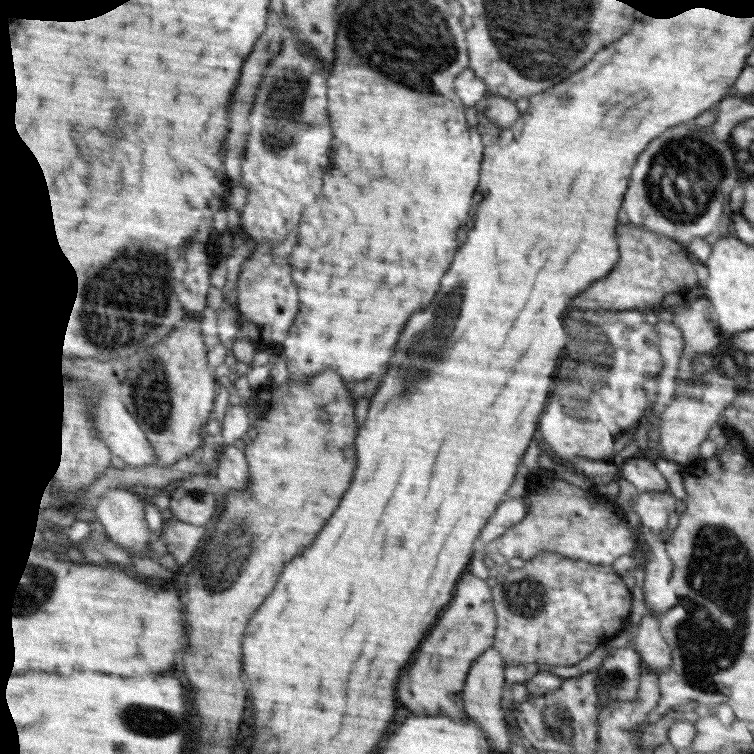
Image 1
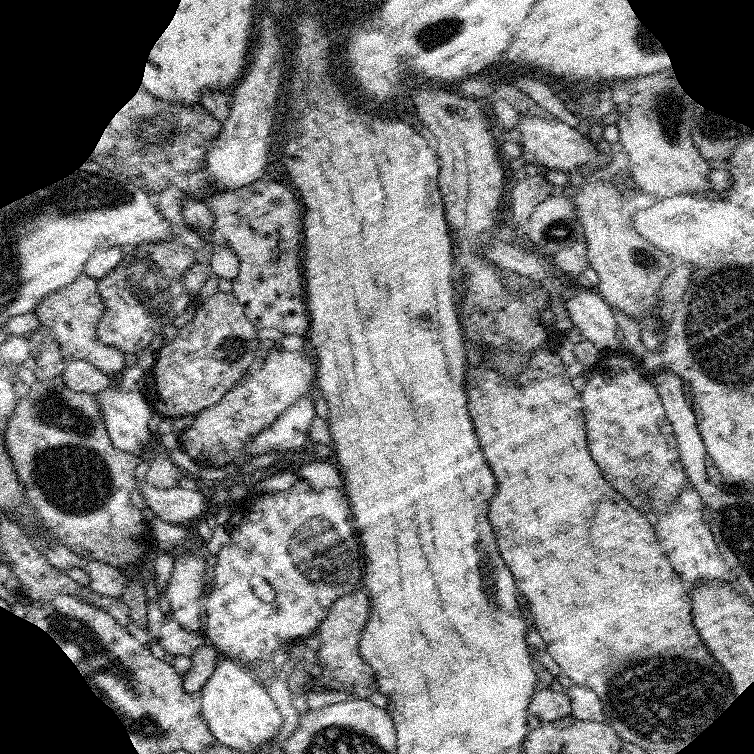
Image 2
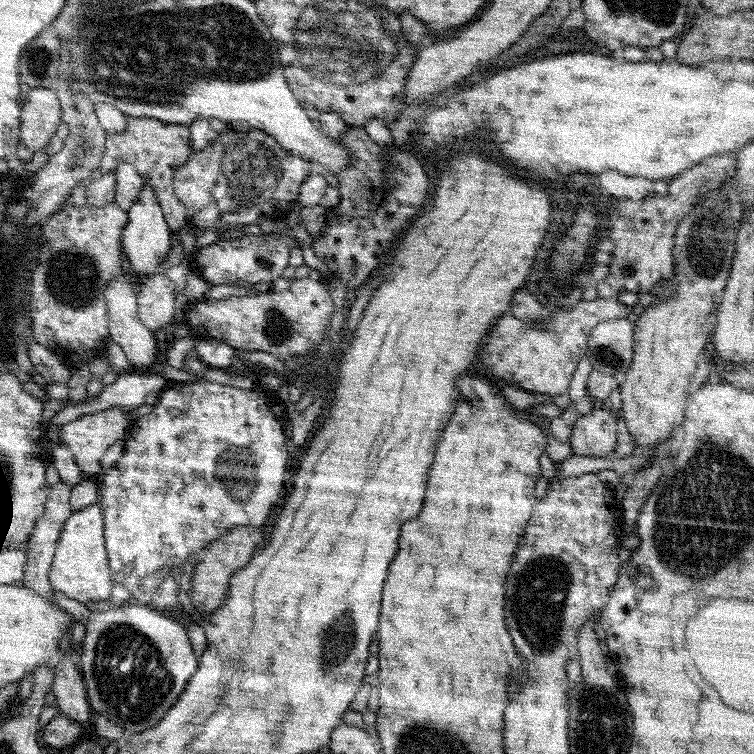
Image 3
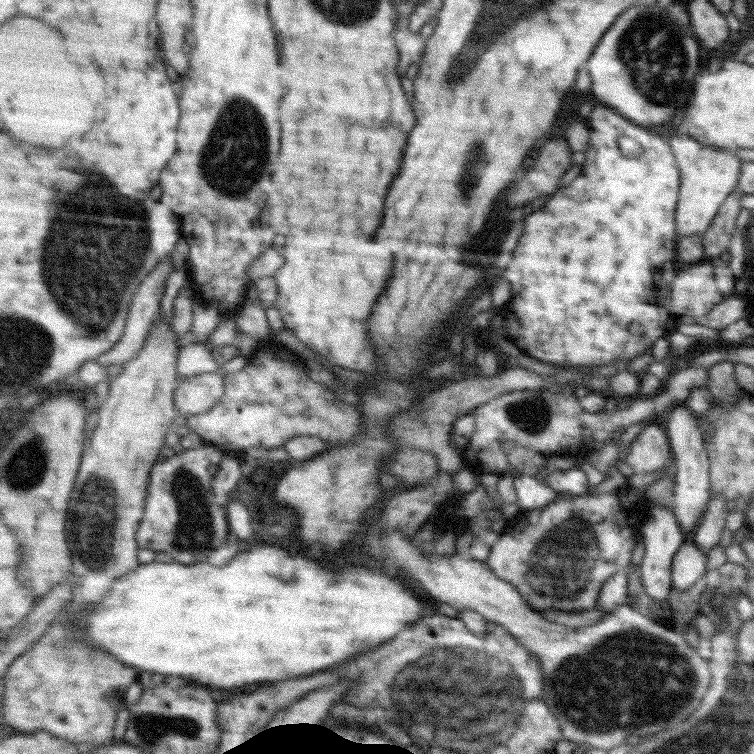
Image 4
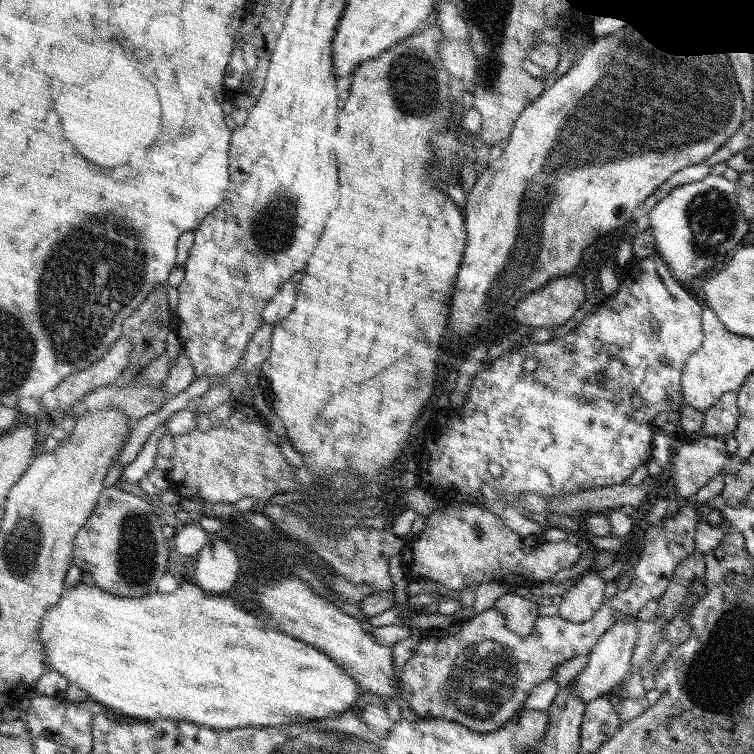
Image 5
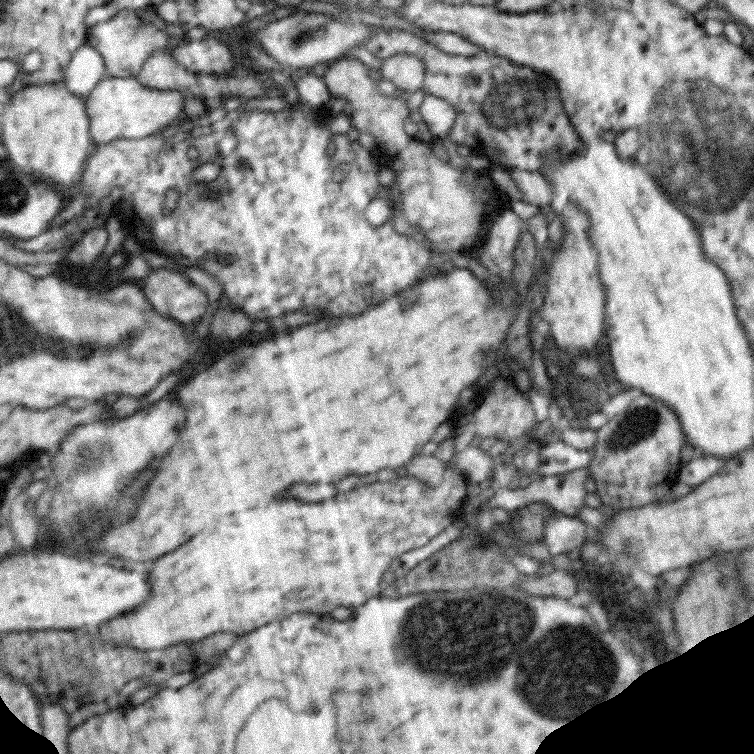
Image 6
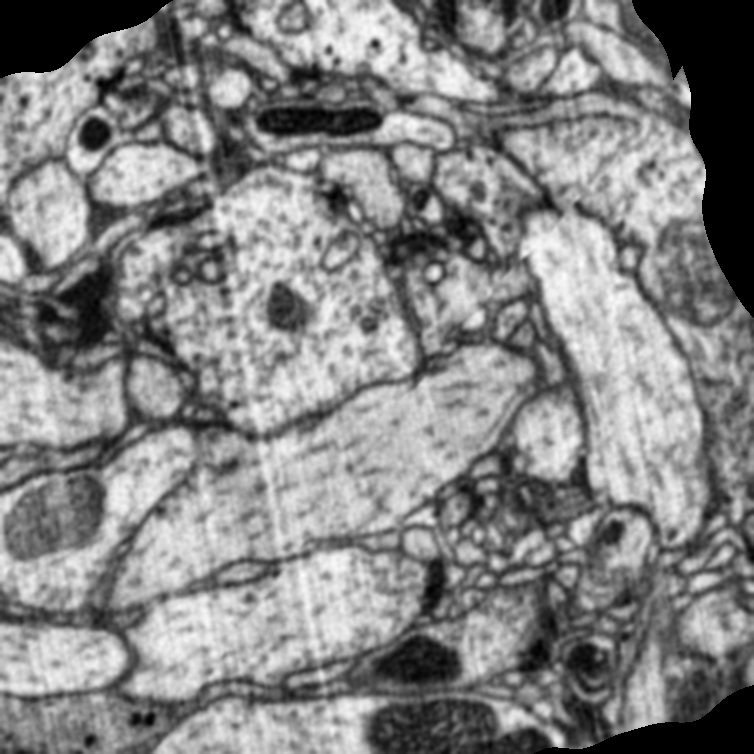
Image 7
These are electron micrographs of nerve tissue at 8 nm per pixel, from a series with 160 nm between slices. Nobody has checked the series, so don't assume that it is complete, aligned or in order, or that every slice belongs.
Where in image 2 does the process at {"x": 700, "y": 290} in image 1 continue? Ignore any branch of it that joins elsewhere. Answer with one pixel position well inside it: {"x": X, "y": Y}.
{"x": 343, "y": 669}

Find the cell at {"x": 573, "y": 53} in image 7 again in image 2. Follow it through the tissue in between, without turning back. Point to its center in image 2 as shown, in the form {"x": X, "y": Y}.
{"x": 126, "y": 416}

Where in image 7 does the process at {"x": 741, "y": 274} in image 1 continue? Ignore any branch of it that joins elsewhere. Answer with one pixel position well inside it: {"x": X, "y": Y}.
{"x": 134, "y": 175}

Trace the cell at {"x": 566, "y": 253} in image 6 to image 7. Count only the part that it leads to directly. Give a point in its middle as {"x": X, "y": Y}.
{"x": 548, "y": 428}

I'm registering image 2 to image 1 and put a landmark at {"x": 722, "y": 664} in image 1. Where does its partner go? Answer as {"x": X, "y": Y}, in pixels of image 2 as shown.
{"x": 22, "y": 403}

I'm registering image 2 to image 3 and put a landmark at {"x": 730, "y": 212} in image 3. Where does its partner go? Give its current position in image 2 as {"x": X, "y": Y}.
{"x": 573, "y": 52}

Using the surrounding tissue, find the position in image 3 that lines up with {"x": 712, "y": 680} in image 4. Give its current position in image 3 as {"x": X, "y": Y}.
{"x": 95, "y": 61}

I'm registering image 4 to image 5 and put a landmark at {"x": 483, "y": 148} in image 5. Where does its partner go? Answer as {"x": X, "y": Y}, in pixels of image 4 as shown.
{"x": 415, "y": 39}

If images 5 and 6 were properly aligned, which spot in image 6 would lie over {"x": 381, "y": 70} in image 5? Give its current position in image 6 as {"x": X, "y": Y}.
{"x": 85, "y": 553}

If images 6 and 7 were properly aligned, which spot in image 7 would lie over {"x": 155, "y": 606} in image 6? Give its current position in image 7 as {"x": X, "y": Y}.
{"x": 104, "y": 674}

